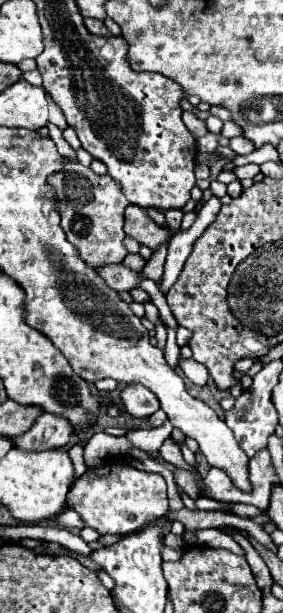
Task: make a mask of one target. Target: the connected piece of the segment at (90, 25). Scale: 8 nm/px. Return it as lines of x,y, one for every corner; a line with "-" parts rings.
85,18
85,26
87,26
87,30
89,30
91,34
99,34
99,36
109,36
109,34
111,34
111,32
105,28
105,24
99,22
99,20
95,20
95,18

